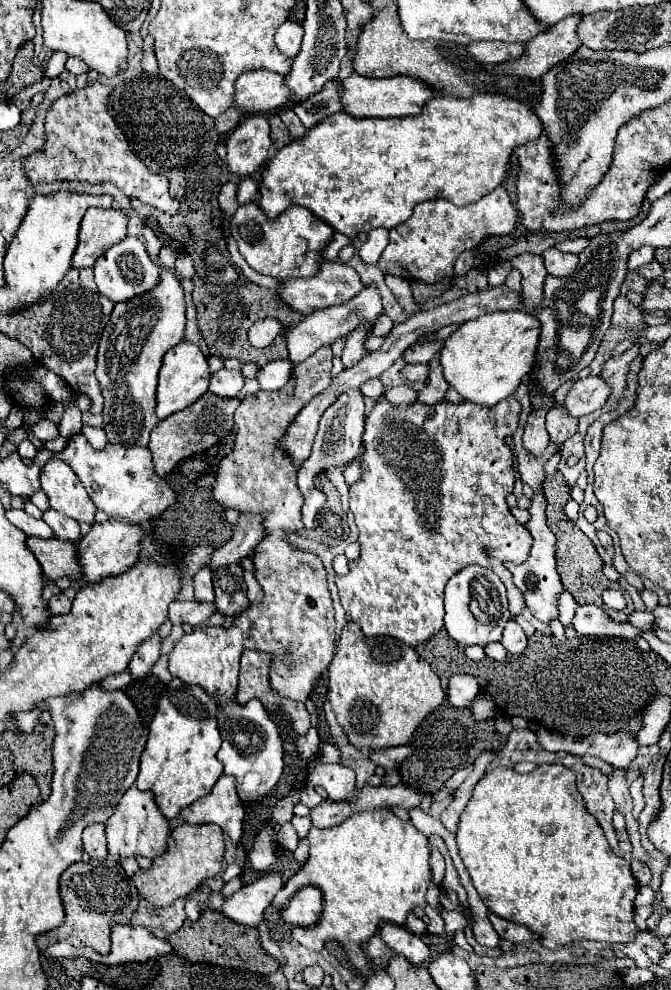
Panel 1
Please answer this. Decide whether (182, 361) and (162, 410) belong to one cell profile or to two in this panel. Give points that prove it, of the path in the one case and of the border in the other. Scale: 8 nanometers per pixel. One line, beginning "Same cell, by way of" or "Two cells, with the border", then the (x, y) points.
Same cell, by way of (175, 386)

